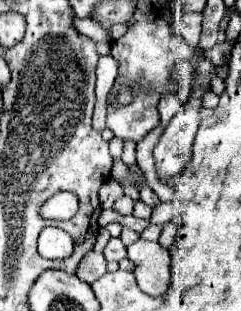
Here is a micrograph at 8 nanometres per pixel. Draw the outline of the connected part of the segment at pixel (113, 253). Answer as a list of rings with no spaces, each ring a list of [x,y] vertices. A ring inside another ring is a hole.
[[[110,238],[104,248],[104,256],[106,260],[122,260],[126,258],[126,246],[118,238]]]

